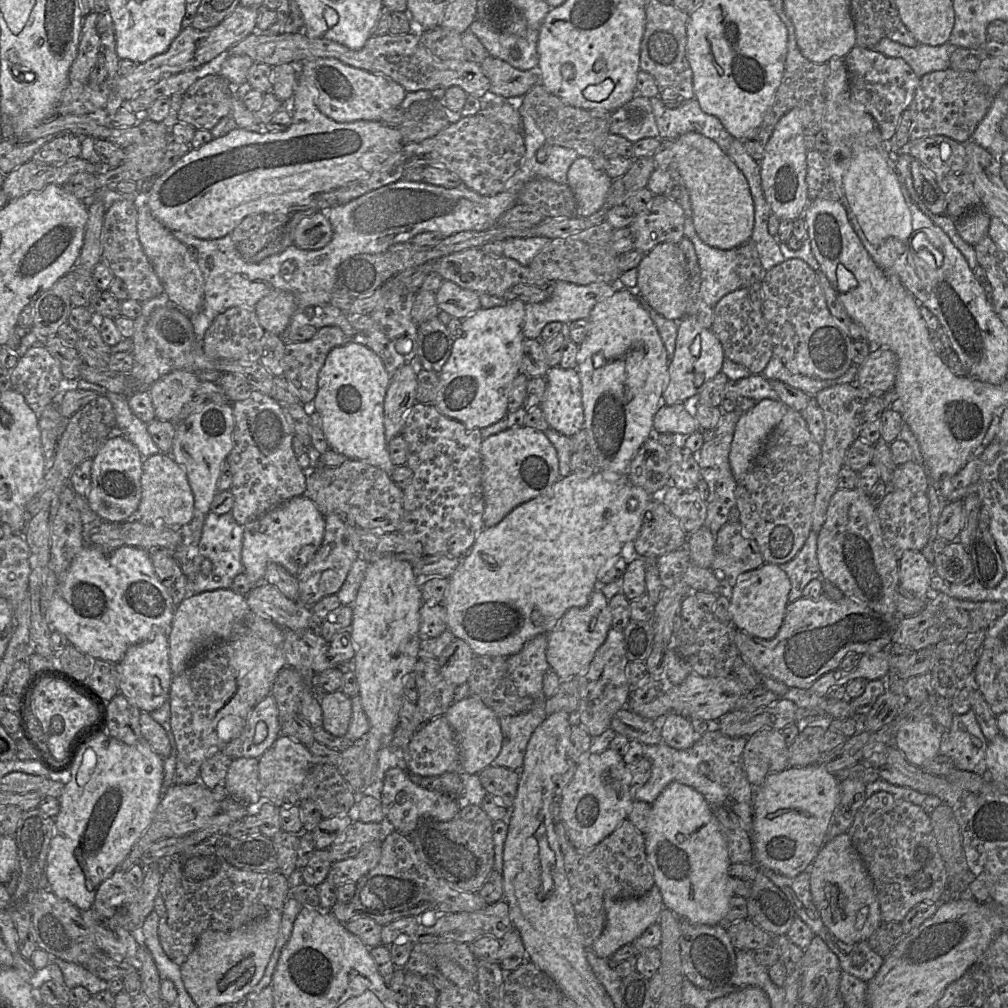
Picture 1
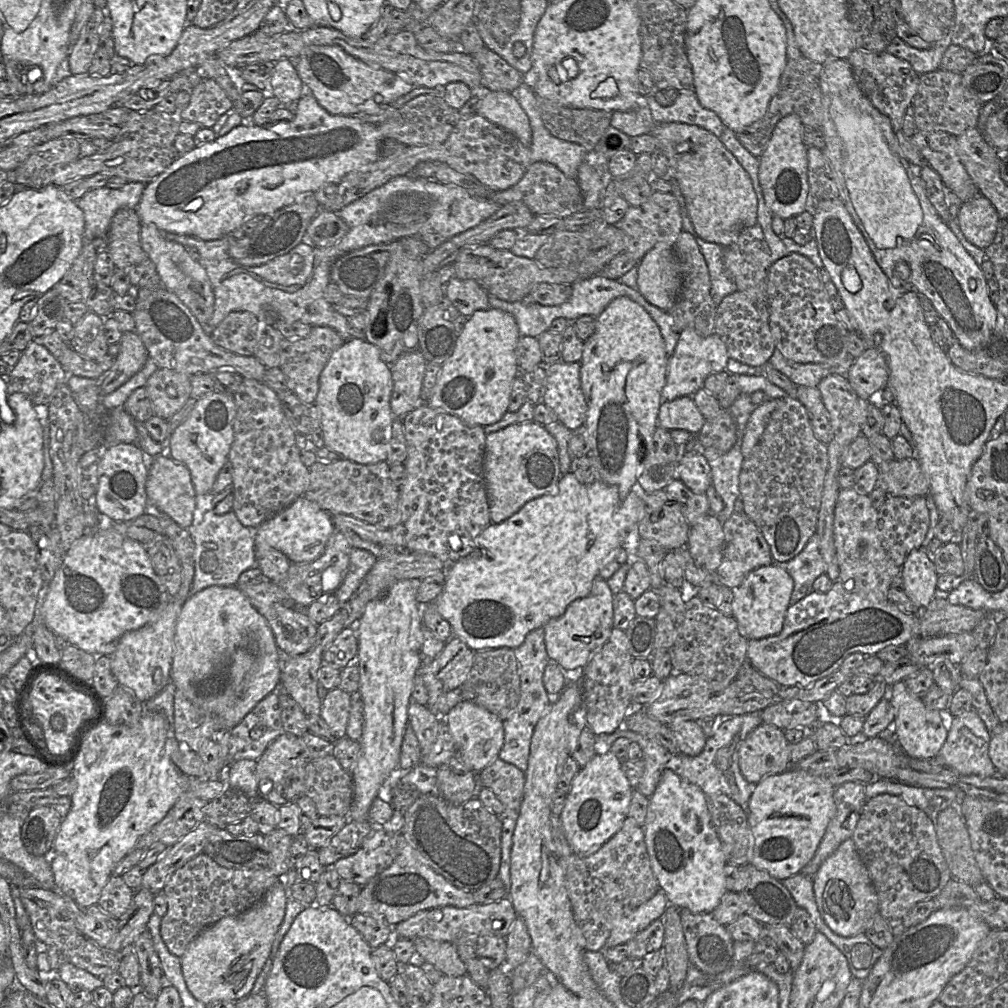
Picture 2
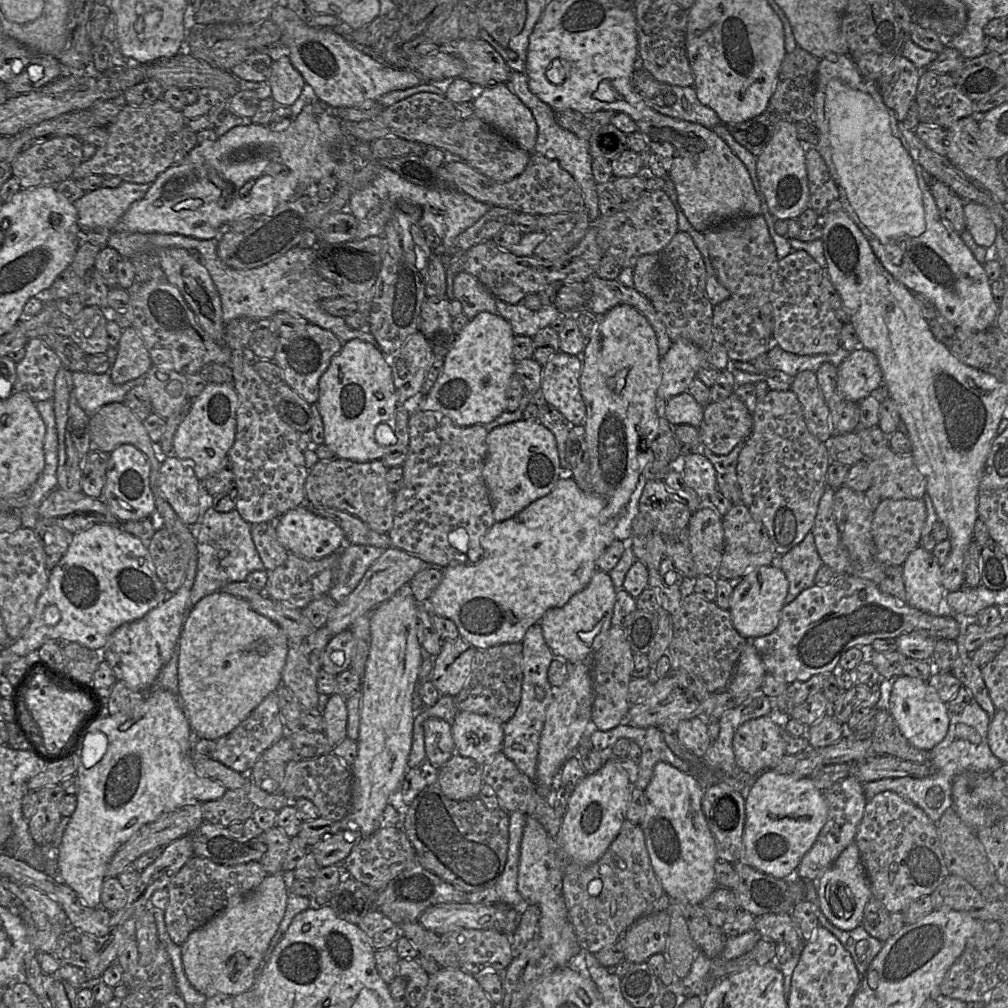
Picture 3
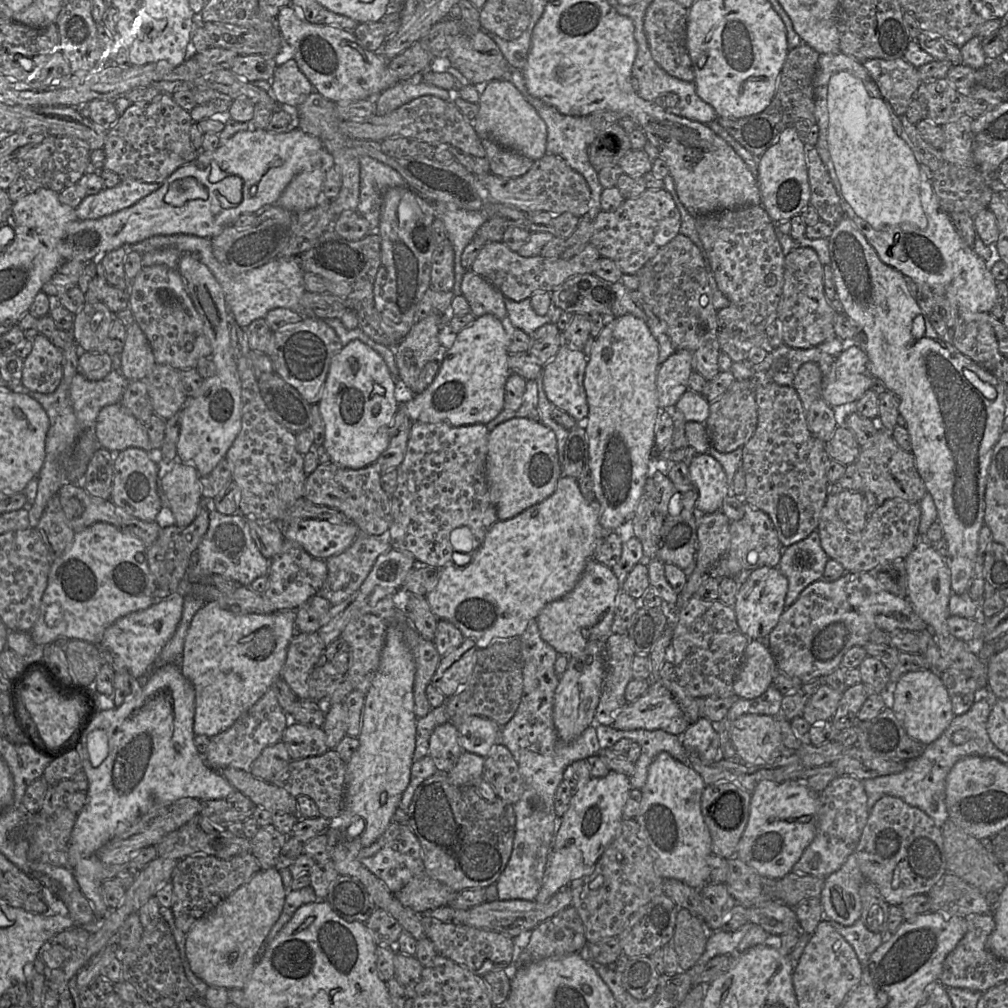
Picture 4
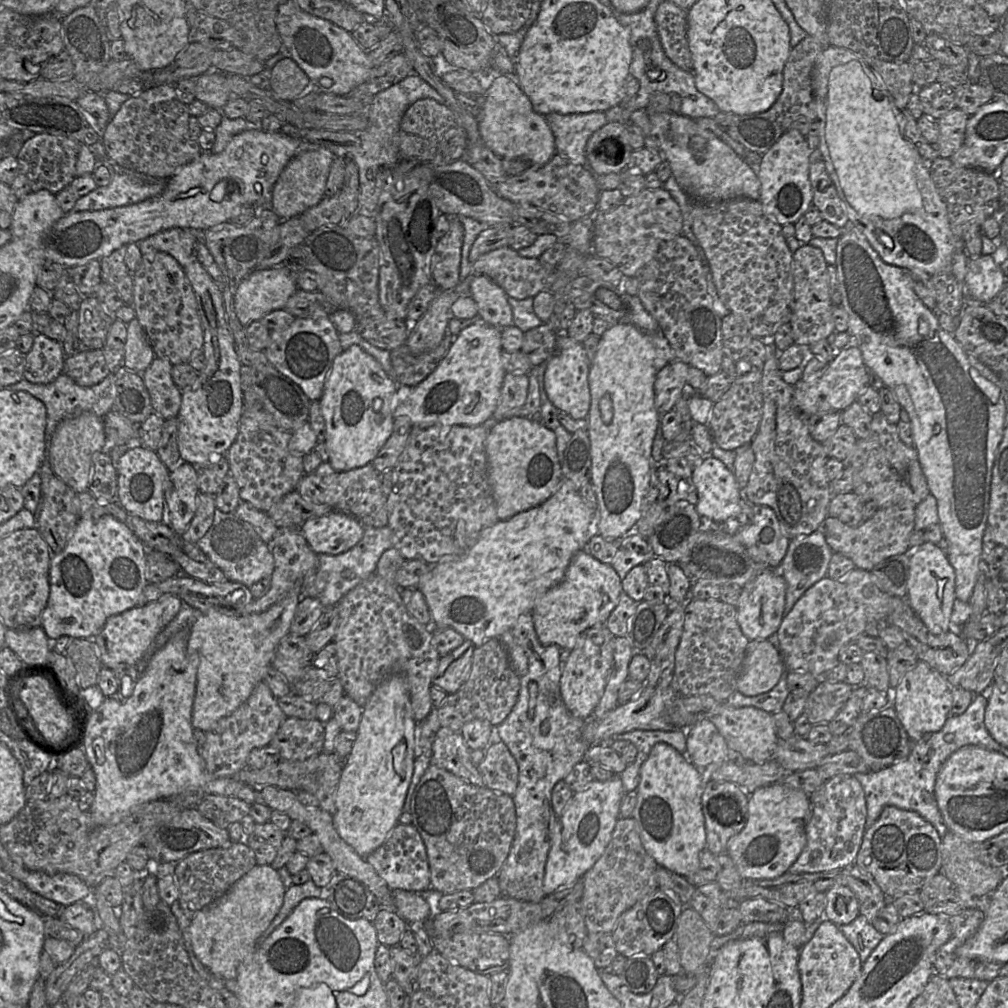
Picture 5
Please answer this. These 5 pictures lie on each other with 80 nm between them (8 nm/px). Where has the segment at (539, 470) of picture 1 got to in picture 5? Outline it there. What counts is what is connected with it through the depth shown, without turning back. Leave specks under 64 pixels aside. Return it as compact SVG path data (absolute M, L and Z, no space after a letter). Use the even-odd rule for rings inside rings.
M530 417L506 418L489 430L485 440L485 449L488 484L500 521L508 520L521 512L543 504L556 492L562 479L561 463L557 455L556 435L543 423L537 423Z

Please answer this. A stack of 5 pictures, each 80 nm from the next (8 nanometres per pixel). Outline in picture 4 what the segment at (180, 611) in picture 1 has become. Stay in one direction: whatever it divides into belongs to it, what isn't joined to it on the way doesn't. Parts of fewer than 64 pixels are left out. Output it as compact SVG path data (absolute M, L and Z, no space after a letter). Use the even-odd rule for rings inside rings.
M206 602L194 615L186 633L180 669L195 690L195 735L213 737L231 727L282 677L289 644L296 633L296 610L270 614L236 614L215 602Z

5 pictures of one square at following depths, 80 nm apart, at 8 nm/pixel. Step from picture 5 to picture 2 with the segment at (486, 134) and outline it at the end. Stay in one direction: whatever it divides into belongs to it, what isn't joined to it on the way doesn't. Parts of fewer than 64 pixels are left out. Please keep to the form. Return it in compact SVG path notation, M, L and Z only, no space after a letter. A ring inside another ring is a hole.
M486 91L477 104L477 113L530 147L532 129L529 118L511 92Z

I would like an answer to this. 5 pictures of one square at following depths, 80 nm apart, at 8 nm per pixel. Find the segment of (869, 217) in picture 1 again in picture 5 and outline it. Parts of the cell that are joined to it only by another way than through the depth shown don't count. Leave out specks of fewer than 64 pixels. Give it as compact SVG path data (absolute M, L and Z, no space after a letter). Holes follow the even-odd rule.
M858 59L832 68L827 84L825 139L847 202L860 215L894 219L904 213L918 212L923 206L916 182L915 164L922 162L929 169L932 161L922 158L914 145L902 137L889 97L875 99L873 90L872 83Z

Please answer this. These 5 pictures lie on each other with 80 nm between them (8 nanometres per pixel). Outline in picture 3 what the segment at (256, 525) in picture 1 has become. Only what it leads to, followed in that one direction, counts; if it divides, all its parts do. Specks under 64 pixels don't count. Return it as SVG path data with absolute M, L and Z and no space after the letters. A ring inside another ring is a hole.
M306 505L290 509L275 521L278 541L290 552L306 559L318 559L339 551L345 543L345 533L331 519L311 511Z

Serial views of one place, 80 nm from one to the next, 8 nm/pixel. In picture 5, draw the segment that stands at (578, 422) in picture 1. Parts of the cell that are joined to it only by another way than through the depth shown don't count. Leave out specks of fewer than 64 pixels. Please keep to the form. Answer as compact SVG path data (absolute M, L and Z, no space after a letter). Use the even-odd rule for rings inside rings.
M558 331L555 350L547 360L544 384L549 400L560 411L573 419L587 419L590 409L590 390L588 375L590 362L582 343L570 338L565 332Z

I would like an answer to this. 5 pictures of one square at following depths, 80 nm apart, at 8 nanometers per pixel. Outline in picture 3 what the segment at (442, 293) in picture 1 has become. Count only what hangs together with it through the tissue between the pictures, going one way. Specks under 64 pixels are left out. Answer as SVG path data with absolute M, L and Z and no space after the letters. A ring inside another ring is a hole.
M462 270L453 279L453 296L463 307L463 314L469 319L480 312L498 314L497 299L473 275Z

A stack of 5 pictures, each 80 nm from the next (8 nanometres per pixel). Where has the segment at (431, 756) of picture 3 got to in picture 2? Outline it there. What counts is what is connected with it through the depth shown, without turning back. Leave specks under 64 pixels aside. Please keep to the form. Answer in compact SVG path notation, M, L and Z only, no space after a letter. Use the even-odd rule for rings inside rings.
M411 701L408 707L408 723L418 738L421 750L433 744L440 732L442 718L427 706Z

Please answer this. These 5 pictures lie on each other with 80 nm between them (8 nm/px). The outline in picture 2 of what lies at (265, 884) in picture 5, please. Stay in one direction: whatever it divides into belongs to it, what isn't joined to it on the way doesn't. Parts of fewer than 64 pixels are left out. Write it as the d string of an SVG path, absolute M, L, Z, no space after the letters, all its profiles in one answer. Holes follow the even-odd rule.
M283 881L274 884L254 905L236 916L226 916L201 931L187 946L181 957L181 969L187 988L200 1002L236 1002L250 994L257 976L268 959L273 941L284 919L288 888Z

